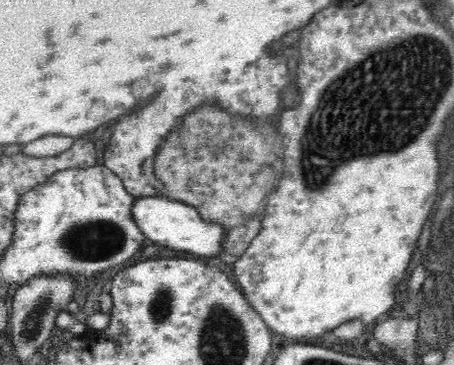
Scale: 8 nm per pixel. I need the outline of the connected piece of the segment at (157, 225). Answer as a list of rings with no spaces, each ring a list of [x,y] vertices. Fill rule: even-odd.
[[[160,196],[139,198],[133,203],[131,208],[133,219],[137,227],[143,231],[149,242],[164,244],[175,250],[185,250],[199,256],[211,256],[215,258],[223,254],[223,242],[227,230],[221,224],[215,222],[205,222],[201,220],[199,212],[193,206],[187,206],[183,202],[175,202],[171,198]]]

